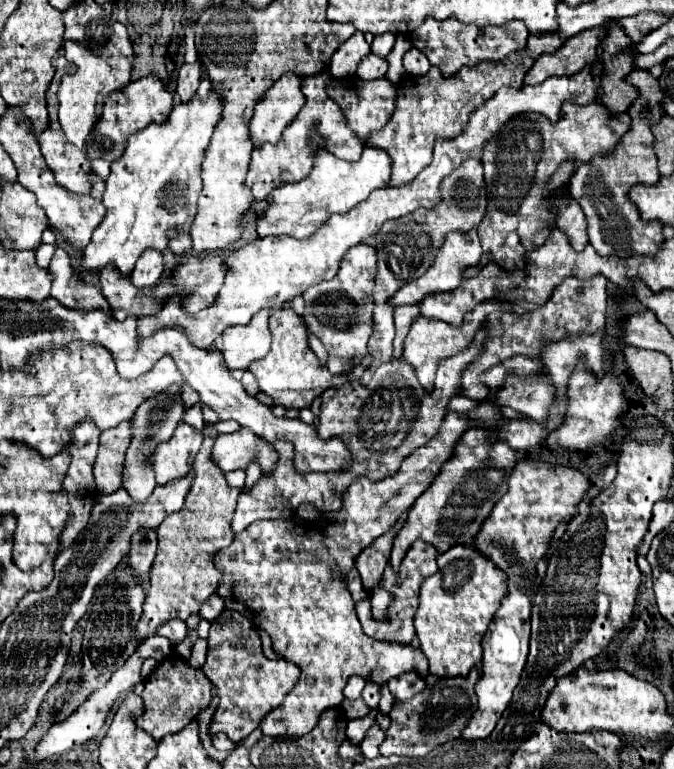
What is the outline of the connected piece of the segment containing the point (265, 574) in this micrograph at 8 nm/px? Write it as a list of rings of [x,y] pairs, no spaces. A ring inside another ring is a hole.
[[[489,400],[481,402],[479,408],[467,416],[449,412],[439,434],[407,456],[395,476],[379,482],[357,478],[343,496],[345,504],[341,512],[325,513],[305,528],[295,526],[291,520],[255,521],[235,536],[231,546],[215,554],[215,566],[223,570],[217,594],[225,598],[225,606],[243,612],[253,624],[261,626],[271,636],[273,650],[301,668],[301,678],[291,694],[287,694],[285,702],[263,718],[263,734],[309,734],[323,710],[341,706],[343,688],[353,674],[373,680],[375,684],[387,684],[397,674],[409,670],[427,676],[427,658],[419,648],[397,642],[377,642],[363,634],[353,598],[345,582],[333,576],[331,568],[337,564],[341,566],[341,574],[347,574],[355,556],[377,536],[385,534],[403,510],[413,506],[417,496],[431,486],[441,466],[449,460],[453,444],[465,432],[465,422],[469,418],[485,420],[487,428],[497,428],[499,438],[505,438],[515,450],[533,448],[547,434],[545,426],[535,424],[529,418],[523,418],[527,422],[507,420],[505,426],[497,426],[495,422],[501,420],[501,414]]]

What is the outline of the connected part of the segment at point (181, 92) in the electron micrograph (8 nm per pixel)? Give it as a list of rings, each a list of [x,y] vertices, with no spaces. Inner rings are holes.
[[[183,64],[177,76],[177,96],[181,98],[181,102],[187,102],[193,98],[195,90],[199,88],[201,82],[201,64]]]

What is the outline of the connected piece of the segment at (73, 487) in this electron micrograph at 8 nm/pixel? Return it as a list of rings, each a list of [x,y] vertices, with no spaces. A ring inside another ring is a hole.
[[[83,420],[79,422],[79,426],[75,426],[75,444],[69,446],[67,450],[71,452],[73,460],[71,460],[71,466],[69,466],[69,472],[67,472],[67,478],[63,482],[63,490],[67,492],[69,500],[71,500],[71,512],[75,514],[71,518],[71,522],[65,526],[63,534],[61,534],[61,546],[59,550],[65,550],[73,544],[73,540],[77,538],[77,534],[87,526],[87,520],[89,520],[89,512],[91,512],[91,506],[95,502],[95,484],[93,484],[93,462],[95,462],[95,456],[97,456],[97,444],[99,444],[99,430],[97,426],[91,422],[91,420]]]

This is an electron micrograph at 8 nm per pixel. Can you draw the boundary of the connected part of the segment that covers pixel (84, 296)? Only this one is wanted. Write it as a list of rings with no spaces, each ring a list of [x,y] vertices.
[[[63,248],[55,250],[55,256],[49,264],[49,272],[53,276],[51,296],[63,302],[69,308],[77,310],[91,310],[91,308],[109,308],[101,290],[83,278],[75,282],[75,268],[69,254]]]

